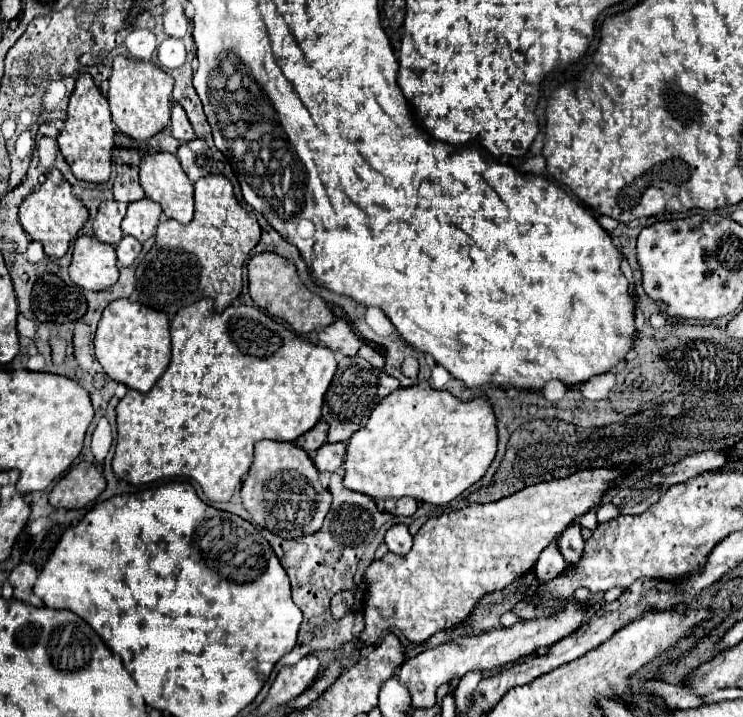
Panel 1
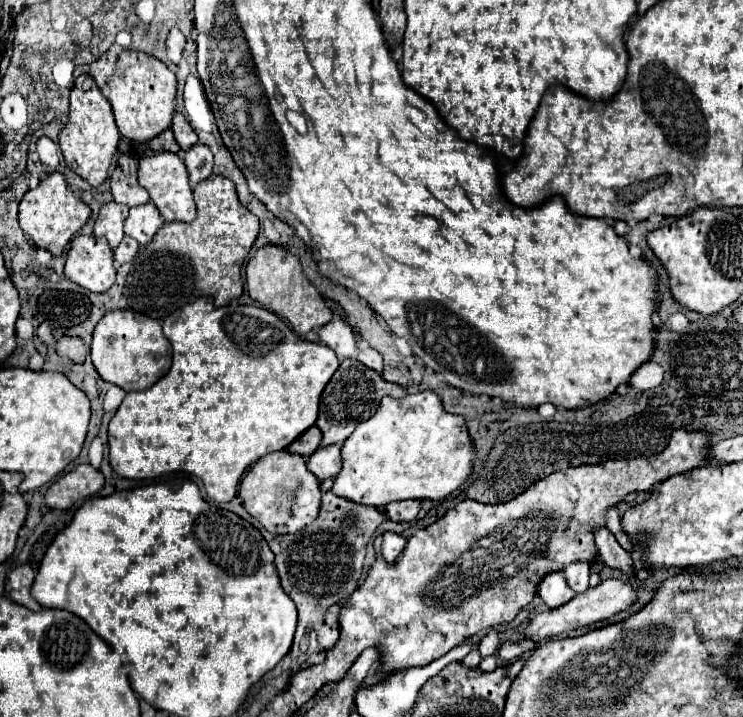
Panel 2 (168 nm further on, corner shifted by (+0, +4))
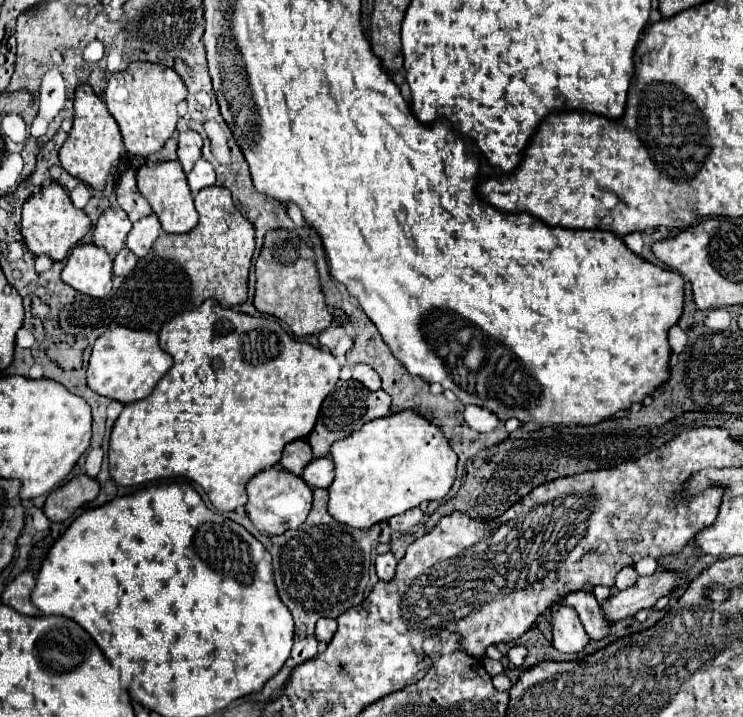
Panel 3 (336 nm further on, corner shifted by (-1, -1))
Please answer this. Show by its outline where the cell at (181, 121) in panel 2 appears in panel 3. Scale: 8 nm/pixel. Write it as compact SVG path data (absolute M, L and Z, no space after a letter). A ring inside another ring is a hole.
M188 130L180 132L178 136L178 160L182 164L182 170L188 174L196 160L202 158L202 138L198 132Z

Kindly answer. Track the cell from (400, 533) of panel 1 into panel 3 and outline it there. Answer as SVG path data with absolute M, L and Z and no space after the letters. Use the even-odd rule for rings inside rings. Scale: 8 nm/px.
M392 552L382 554L382 556L376 556L374 566L376 566L376 574L378 574L378 578L380 578L382 582L388 582L388 580L392 580L392 578L394 578L396 558L394 558L394 554L392 554Z

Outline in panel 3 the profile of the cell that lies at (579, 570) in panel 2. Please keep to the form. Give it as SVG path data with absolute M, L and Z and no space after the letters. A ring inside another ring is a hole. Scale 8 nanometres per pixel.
M582 590L572 592L572 594L568 594L564 598L564 604L572 606L578 612L578 618L584 624L584 630L590 636L590 640L598 642L608 634L610 624L602 616L602 610L600 610L600 606L598 606L598 602L596 602L596 598L592 594L582 592Z

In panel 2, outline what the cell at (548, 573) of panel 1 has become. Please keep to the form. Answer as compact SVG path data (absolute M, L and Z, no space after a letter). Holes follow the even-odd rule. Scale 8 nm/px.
M553 571L551 575L545 575L545 579L541 579L539 583L537 593L549 609L555 609L575 597L575 591L565 583L563 571Z

